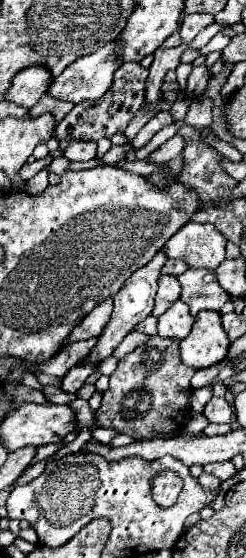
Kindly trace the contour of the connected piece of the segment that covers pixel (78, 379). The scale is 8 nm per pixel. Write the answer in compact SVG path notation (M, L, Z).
M89 363L85 366L75 366L62 380L61 389L74 393L84 386L86 379L95 371L98 363Z

